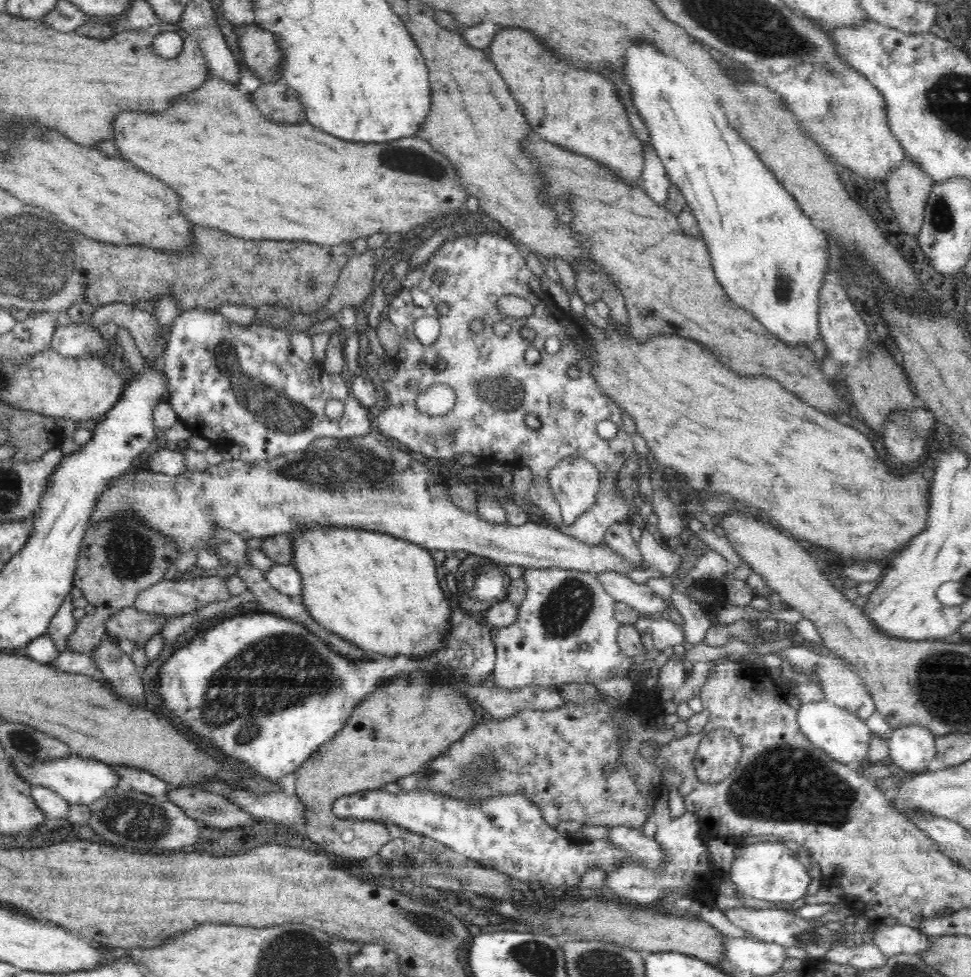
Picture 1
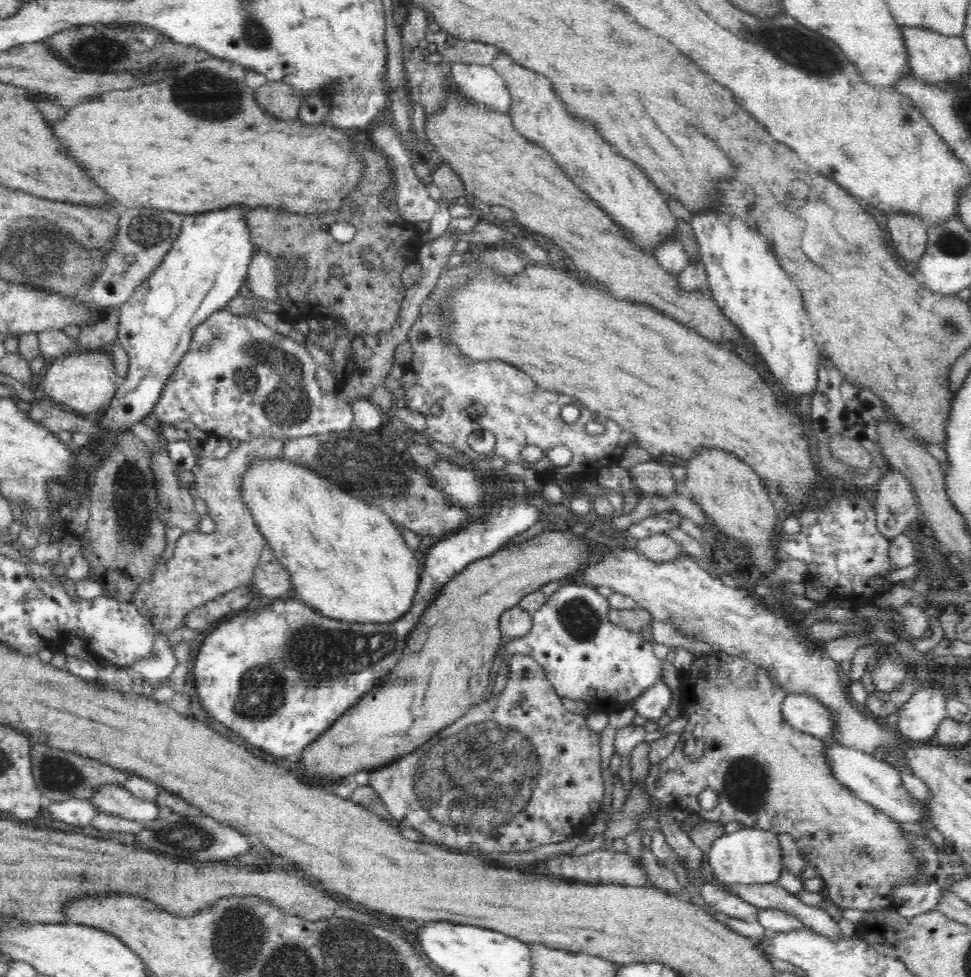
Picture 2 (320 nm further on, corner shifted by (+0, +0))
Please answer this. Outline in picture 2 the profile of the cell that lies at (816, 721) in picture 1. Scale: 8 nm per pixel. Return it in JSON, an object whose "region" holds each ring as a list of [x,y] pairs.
{"region":[[[787,693],[781,711],[793,729],[822,740],[832,740],[835,732],[833,715],[817,698],[804,693]]]}

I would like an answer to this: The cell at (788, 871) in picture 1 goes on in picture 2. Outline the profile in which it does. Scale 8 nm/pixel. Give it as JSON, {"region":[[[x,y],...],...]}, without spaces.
{"region":[[[745,827],[717,838],[706,854],[714,876],[728,884],[757,885],[776,883],[781,877],[782,849],[774,831]]]}

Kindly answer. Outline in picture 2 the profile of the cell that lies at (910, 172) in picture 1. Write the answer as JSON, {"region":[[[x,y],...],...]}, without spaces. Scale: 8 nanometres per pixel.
{"region":[[[892,216],[888,232],[894,250],[908,262],[916,262],[926,252],[928,231],[919,216]]]}

